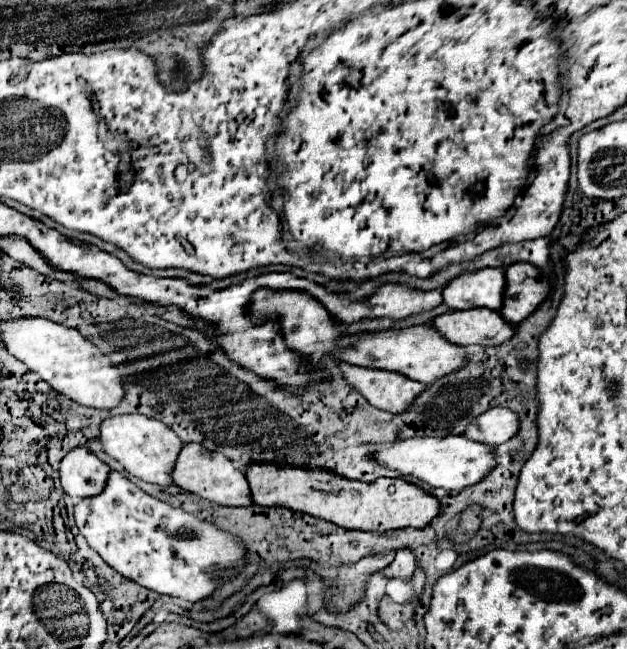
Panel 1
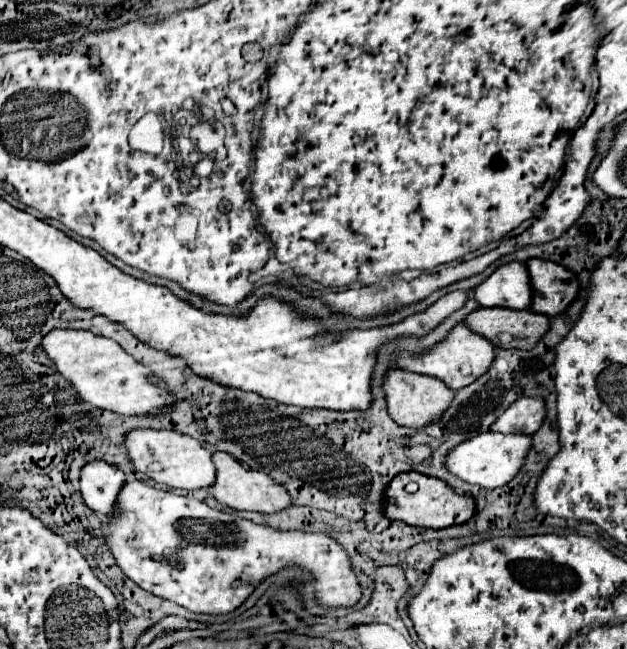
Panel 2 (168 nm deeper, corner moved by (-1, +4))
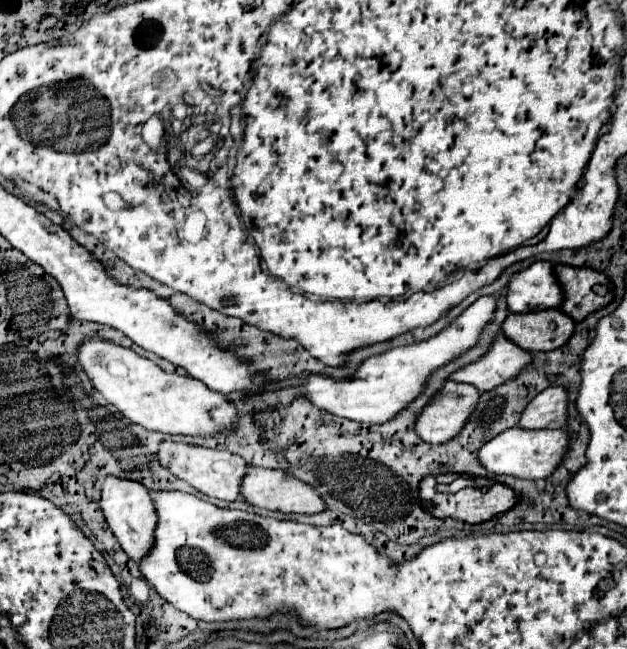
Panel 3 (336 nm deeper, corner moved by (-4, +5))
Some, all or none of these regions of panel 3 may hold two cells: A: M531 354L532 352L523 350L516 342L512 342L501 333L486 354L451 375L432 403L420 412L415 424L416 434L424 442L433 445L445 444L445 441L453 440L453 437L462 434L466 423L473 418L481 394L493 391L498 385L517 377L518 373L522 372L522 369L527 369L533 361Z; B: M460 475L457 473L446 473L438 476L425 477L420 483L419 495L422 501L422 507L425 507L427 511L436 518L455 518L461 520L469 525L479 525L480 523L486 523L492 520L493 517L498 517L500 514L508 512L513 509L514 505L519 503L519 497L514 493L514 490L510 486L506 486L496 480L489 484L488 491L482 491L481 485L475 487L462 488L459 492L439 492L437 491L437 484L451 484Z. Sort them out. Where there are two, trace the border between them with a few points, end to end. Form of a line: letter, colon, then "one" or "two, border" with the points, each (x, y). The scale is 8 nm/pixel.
A: two, border (450, 379), (470, 383), (482, 392)
B: one

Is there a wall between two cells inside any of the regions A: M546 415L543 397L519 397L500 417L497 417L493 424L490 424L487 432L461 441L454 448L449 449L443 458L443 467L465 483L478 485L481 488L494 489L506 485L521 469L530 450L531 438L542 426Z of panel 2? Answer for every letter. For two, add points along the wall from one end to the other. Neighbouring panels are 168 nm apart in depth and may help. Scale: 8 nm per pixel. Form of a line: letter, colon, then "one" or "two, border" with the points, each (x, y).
A: two, border (488, 431), (522, 432), (531, 437)

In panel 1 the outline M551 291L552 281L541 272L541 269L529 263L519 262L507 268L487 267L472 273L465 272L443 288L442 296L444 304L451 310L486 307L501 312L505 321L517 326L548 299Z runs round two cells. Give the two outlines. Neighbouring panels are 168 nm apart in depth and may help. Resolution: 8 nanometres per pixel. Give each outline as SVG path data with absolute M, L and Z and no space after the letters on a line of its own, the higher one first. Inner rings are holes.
M525 262L505 268L505 278L506 293L501 316L517 326L548 299L552 281L541 269Z
M505 268L465 272L442 290L444 304L451 310L486 307L501 312L506 293Z

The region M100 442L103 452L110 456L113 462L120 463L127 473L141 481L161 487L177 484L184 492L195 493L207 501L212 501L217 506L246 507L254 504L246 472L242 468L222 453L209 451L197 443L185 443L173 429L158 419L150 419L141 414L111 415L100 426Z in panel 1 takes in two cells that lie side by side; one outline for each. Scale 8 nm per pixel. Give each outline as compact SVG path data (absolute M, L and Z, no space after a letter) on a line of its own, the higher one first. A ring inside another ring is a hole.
M141 414L111 415L100 426L100 442L103 446L103 452L110 456L113 462L120 463L123 469L133 475L133 477L146 481L146 483L157 484L161 487L174 485L172 473L177 458L180 458L181 449L184 449L185 442L180 439L173 429L169 428L168 425L164 425L158 419L150 419Z
M197 443L184 444L172 477L174 484L177 484L184 492L195 493L217 506L246 507L254 504L246 472L222 453L209 451Z

